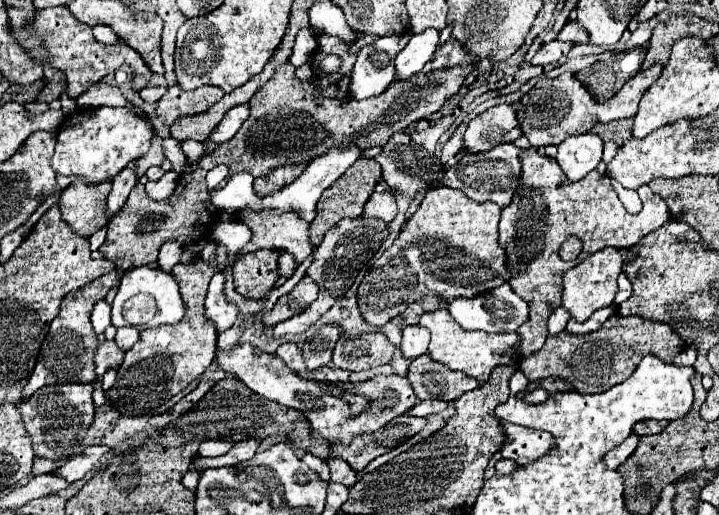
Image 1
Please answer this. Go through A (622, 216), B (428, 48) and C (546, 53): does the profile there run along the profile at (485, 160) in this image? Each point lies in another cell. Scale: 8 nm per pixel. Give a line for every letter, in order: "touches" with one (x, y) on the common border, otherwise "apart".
A: touches (519, 181)
B: apart
C: apart

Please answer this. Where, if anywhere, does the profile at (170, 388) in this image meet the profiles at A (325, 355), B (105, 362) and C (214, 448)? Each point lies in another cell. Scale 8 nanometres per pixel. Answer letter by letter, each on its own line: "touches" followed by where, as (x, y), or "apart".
A: apart
B: touches (122, 360)
C: apart

